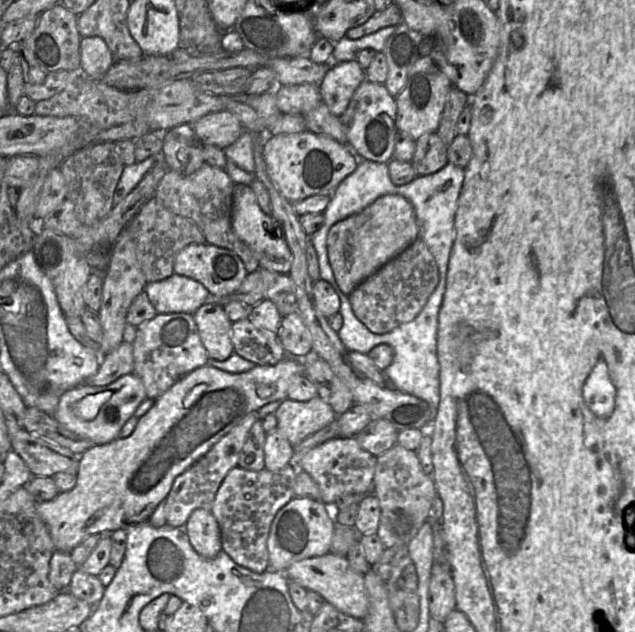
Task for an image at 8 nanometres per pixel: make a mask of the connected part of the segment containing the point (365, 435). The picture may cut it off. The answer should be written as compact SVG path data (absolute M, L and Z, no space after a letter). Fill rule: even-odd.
M373 419L354 437L362 449L376 457L397 444L398 432L389 421Z

